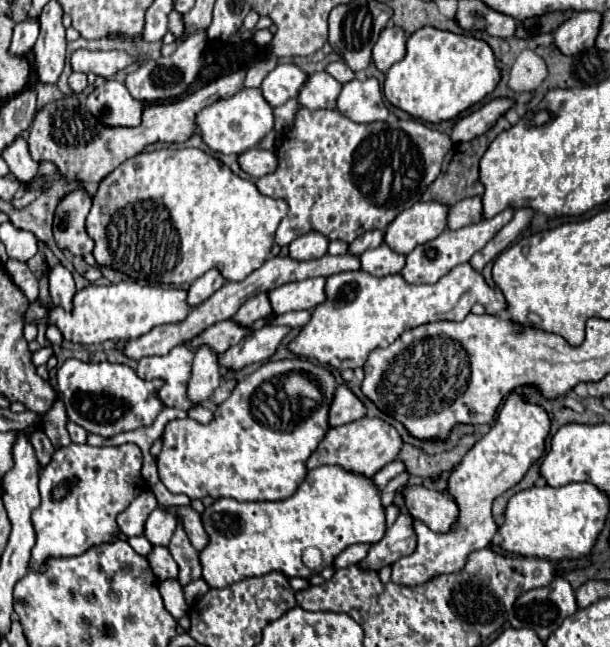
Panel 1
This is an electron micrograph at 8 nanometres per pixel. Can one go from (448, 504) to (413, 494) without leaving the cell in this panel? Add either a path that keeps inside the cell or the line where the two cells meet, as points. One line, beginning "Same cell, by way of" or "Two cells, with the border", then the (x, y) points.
Same cell, by way of (430, 499)

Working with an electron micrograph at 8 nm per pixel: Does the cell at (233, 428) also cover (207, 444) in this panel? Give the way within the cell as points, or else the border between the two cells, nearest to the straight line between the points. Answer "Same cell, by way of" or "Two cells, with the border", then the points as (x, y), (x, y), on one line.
Same cell, by way of (220, 438)

